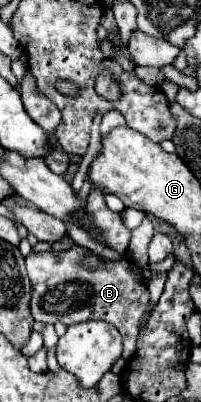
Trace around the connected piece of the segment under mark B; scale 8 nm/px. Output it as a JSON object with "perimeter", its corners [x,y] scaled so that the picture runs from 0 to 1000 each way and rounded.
{"perimeter":[[[363,609],[303,629],[154,629],[134,639],[134,684],[154,699],[144,769],[194,803],[413,803],[443,794],[502,794],[592,818],[612,833],[612,893],[642,898],[672,878],[692,833],[692,803],[741,769],[741,724],[682,704],[632,649],[542,654],[512,649],[493,669],[443,674],[403,659],[413,639],[463,634],[453,624]]]}

